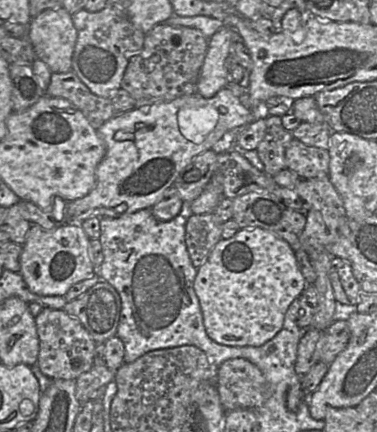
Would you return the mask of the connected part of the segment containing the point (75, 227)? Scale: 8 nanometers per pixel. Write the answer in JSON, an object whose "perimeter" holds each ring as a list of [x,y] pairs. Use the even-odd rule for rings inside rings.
{"perimeter":[[[31,224],[22,246],[19,271],[28,289],[40,296],[64,296],[72,285],[93,277],[95,267],[89,241],[78,224],[65,224],[52,230]]]}

